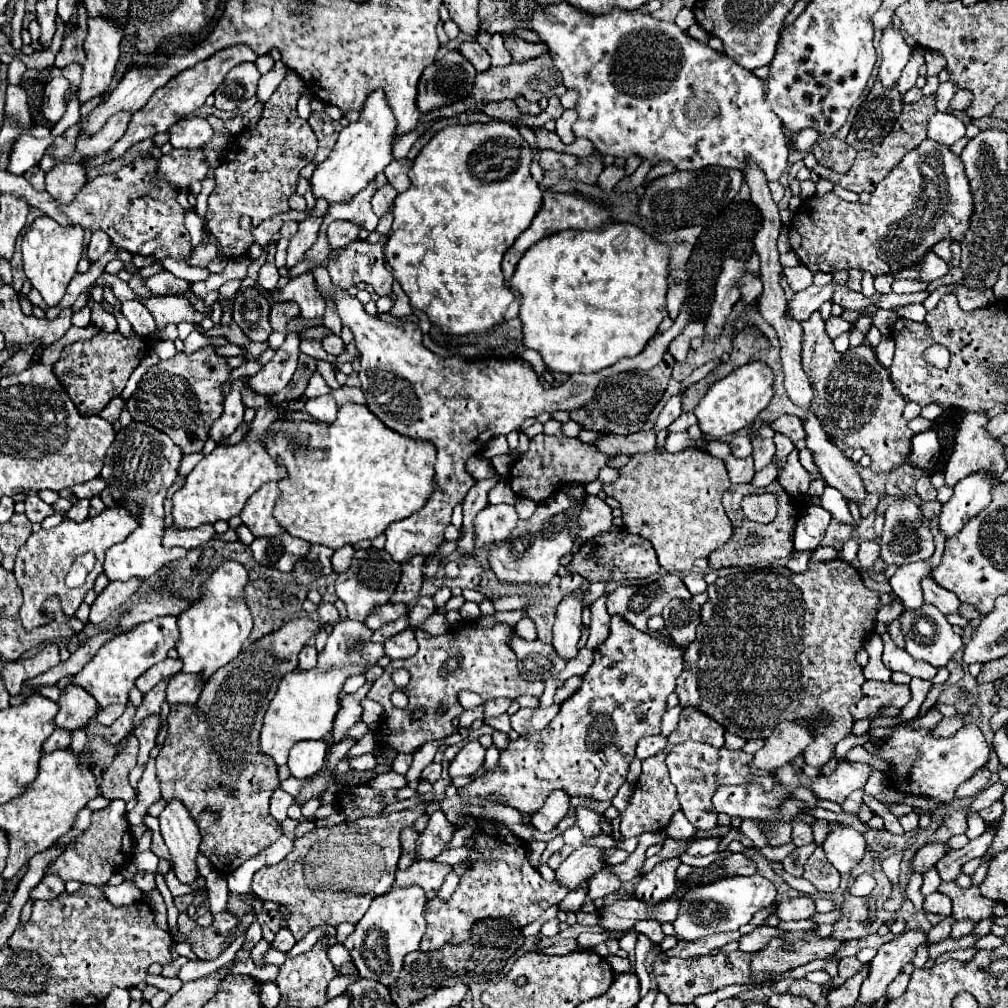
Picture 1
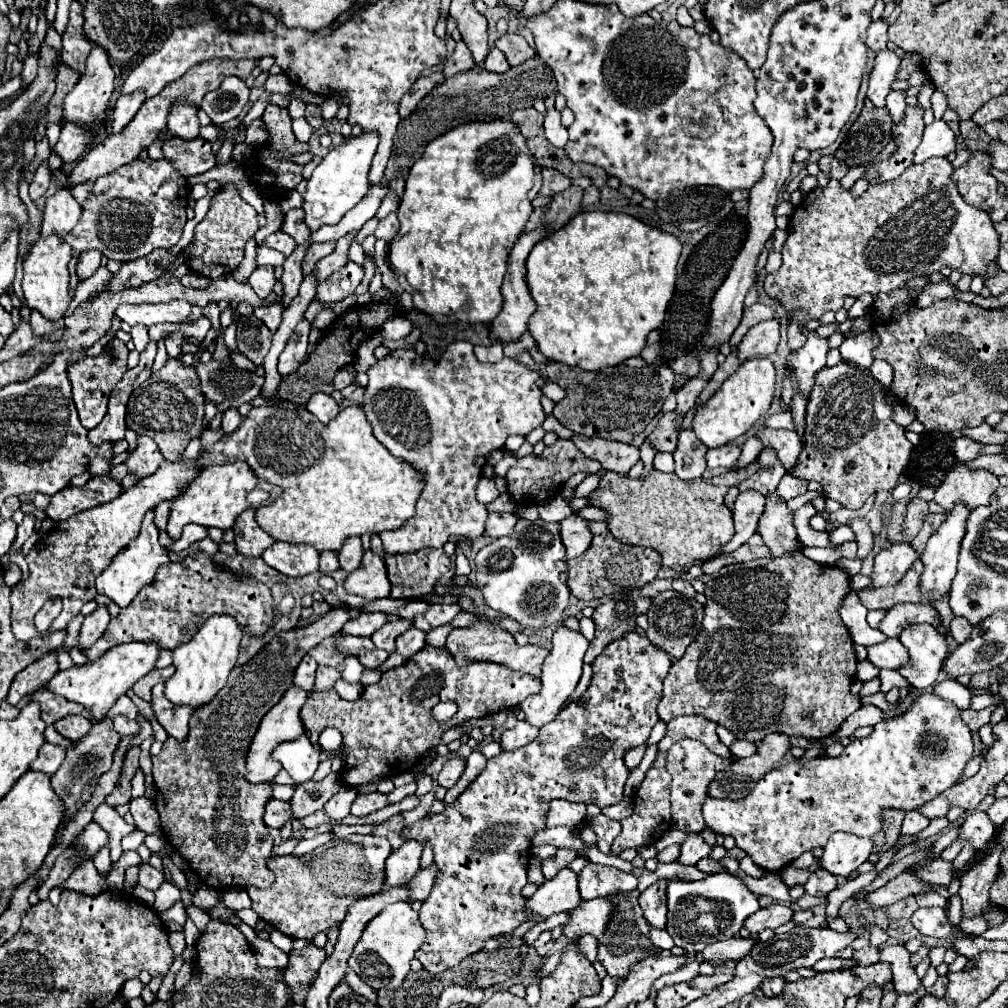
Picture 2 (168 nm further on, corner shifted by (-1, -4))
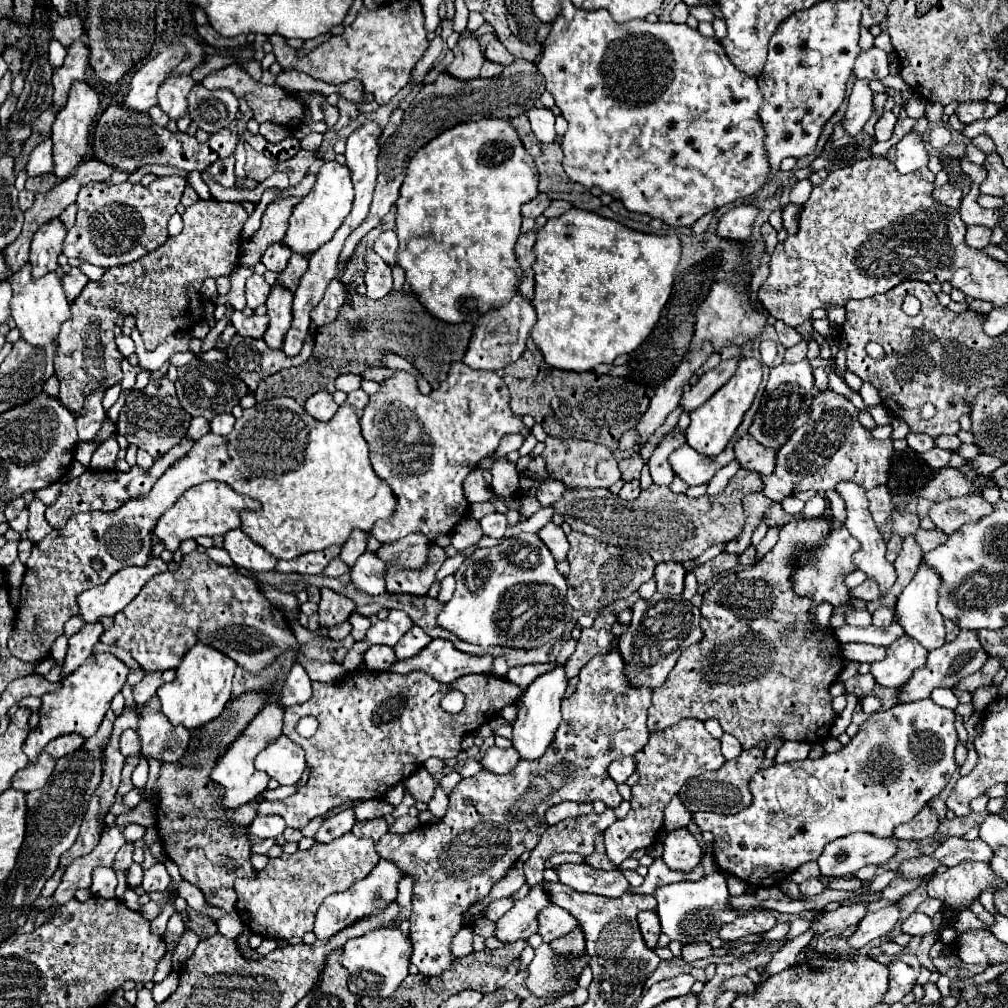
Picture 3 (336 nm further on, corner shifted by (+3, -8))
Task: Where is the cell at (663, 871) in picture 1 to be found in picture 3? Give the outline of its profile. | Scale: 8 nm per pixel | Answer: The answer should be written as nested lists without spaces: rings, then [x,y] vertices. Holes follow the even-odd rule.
[[[641,910],[639,916],[639,928],[643,932],[643,940],[647,940],[649,948],[655,948],[659,934],[661,934],[661,924],[659,924],[659,916],[655,910]]]

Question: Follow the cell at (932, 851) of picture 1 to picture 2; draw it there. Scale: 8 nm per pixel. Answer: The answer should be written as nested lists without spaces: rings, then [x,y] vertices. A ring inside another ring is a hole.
[[[907,870],[907,872],[899,874],[895,880],[891,880],[889,884],[885,884],[883,888],[871,892],[871,894],[865,898],[865,902],[867,902],[869,908],[877,910],[877,908],[891,906],[891,904],[895,904],[895,902],[899,902],[899,900],[903,900],[903,898],[907,898],[907,896],[915,896],[915,894],[919,894],[923,888],[933,888],[933,890],[939,892],[941,896],[949,898],[947,888],[923,884],[923,882],[919,882],[919,878],[915,876],[915,872]]]

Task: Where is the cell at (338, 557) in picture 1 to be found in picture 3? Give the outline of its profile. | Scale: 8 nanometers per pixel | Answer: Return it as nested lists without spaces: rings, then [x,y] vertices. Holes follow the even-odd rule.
[[[353,530],[351,536],[347,538],[347,542],[341,548],[341,554],[339,554],[341,560],[351,568],[357,562],[357,558],[365,552],[365,544],[367,544],[367,534]]]

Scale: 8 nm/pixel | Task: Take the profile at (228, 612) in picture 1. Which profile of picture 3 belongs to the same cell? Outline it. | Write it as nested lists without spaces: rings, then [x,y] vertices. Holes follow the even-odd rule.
[[[197,642],[181,658],[181,664],[175,668],[175,680],[169,684],[163,684],[157,690],[163,714],[171,720],[171,724],[183,724],[189,730],[195,730],[207,724],[209,720],[219,716],[219,712],[229,702],[235,668],[237,668],[237,662],[231,660],[227,654],[217,652],[215,648],[203,642]]]

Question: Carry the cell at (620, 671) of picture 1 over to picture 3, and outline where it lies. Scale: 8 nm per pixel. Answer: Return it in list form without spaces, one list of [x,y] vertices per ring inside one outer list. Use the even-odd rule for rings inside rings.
[[[619,638],[613,640],[611,652],[599,654],[589,660],[587,666],[579,672],[577,690],[563,700],[563,720],[555,732],[555,740],[549,744],[547,752],[539,760],[519,760],[517,766],[507,774],[493,774],[481,770],[471,778],[463,778],[449,796],[447,814],[439,824],[425,826],[421,824],[415,832],[393,834],[387,832],[377,842],[377,852],[381,858],[395,860],[405,874],[415,876],[413,886],[413,906],[411,906],[411,944],[413,956],[411,962],[425,976],[439,976],[453,966],[451,940],[465,926],[463,914],[477,902],[489,896],[495,882],[499,882],[507,870],[519,860],[525,850],[533,850],[549,826],[545,822],[545,810],[553,804],[575,800],[575,802],[595,802],[603,800],[609,808],[621,804],[621,794],[617,792],[615,780],[609,778],[609,764],[623,756],[635,756],[647,740],[647,710],[651,708],[651,688],[649,686],[631,686],[625,676],[625,662],[619,652]]]

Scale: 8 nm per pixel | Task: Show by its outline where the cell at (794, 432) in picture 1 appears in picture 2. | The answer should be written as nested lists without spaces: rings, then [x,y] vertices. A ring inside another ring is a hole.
[[[761,428],[761,430],[755,432],[755,436],[763,442],[763,450],[765,448],[775,450],[777,460],[783,464],[785,470],[789,470],[791,464],[797,462],[797,456],[801,452],[801,440],[799,440],[797,432]]]

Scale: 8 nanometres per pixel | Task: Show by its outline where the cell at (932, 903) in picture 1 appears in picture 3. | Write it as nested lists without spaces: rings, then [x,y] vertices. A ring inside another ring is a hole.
[[[913,912],[905,922],[903,922],[903,932],[911,934],[911,936],[927,936],[933,932],[933,918],[929,918],[927,914],[919,914]]]

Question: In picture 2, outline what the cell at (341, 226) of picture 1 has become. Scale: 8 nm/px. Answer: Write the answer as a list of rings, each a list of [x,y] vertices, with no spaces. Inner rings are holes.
[[[335,242],[311,244],[311,246],[307,248],[305,258],[303,258],[303,274],[309,274],[309,272],[315,268],[315,264],[317,264],[321,258],[325,258],[327,254],[331,254],[333,250],[335,250]]]

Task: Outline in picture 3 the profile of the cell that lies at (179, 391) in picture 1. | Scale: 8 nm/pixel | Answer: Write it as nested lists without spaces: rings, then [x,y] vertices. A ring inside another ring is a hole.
[[[163,376],[159,380],[151,380],[147,388],[133,390],[127,396],[127,404],[121,408],[117,420],[117,432],[129,440],[129,444],[137,444],[139,448],[147,450],[153,458],[161,458],[173,446],[177,446],[189,430],[191,416],[181,408],[179,398],[175,394],[175,384]]]

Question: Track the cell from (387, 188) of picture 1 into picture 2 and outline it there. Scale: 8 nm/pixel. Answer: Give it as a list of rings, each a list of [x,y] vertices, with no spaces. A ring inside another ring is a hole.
[[[391,212],[385,220],[379,222],[379,226],[375,230],[375,238],[381,238],[381,240],[389,242],[397,236],[397,232],[399,232],[399,220],[397,220],[397,214]]]

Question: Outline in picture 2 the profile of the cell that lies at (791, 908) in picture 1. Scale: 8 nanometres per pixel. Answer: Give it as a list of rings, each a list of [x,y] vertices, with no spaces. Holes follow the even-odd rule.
[[[769,904],[767,908],[759,908],[759,912],[755,912],[755,916],[749,916],[743,926],[751,934],[761,932],[765,928],[775,930],[777,926],[787,924],[791,920],[791,916],[793,916],[793,910],[787,908],[785,904]]]

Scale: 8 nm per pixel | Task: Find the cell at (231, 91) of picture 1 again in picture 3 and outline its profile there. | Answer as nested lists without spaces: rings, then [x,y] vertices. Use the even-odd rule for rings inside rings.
[[[195,84],[189,92],[189,116],[201,130],[209,134],[227,128],[235,120],[237,112],[239,100],[227,88],[211,92]]]

